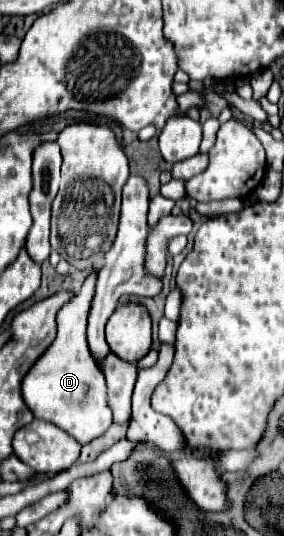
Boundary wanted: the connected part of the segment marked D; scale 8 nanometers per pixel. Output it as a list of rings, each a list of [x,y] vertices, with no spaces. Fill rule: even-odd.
[[[95,266],[93,272],[83,282],[81,290],[71,298],[57,314],[57,338],[49,346],[49,350],[33,364],[29,374],[23,380],[23,398],[33,412],[37,420],[51,422],[77,438],[81,444],[89,444],[91,440],[103,436],[107,428],[111,426],[111,410],[107,406],[105,398],[105,378],[99,366],[93,362],[93,356],[87,348],[85,340],[85,328],[87,328],[87,316],[89,306],[95,294],[95,282],[97,282],[97,270],[101,266]]]

